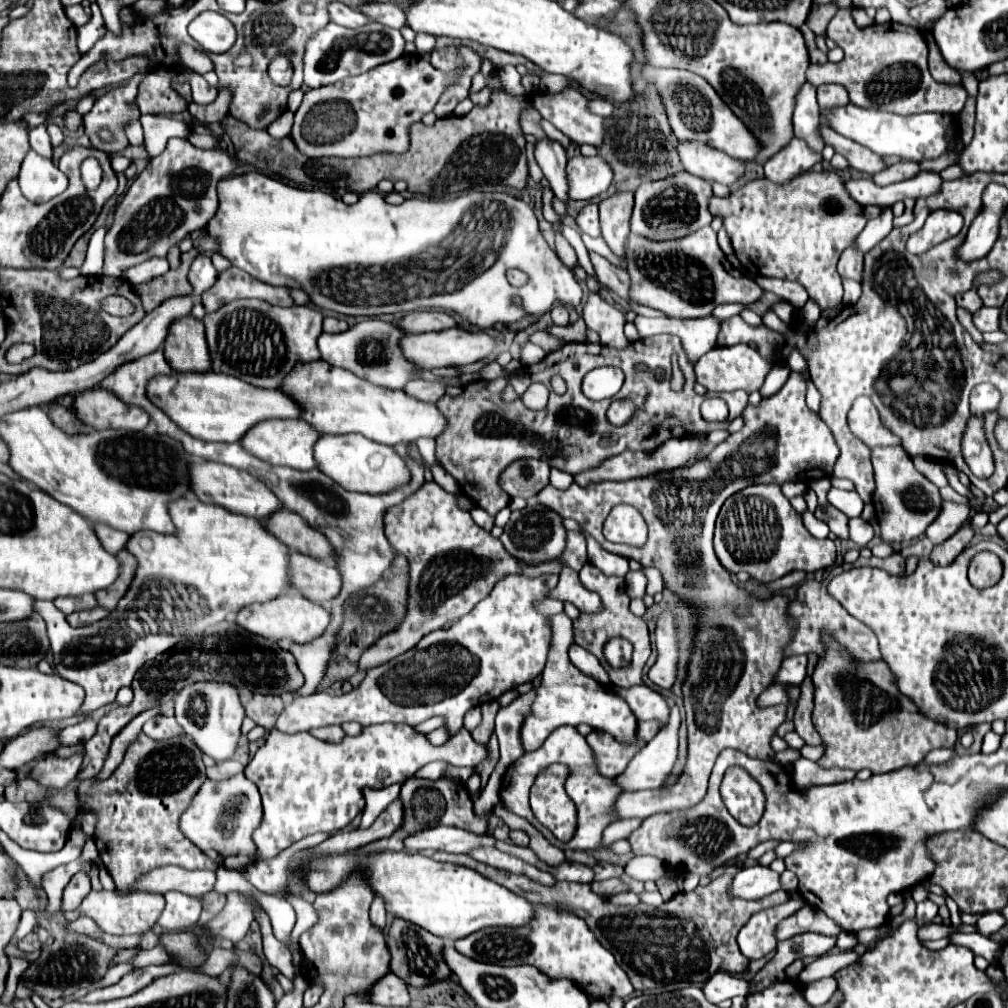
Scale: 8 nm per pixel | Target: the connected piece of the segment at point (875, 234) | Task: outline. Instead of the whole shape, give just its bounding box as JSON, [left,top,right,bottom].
[854,206,894,252]

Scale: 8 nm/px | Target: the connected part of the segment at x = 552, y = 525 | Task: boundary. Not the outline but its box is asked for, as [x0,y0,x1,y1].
[500,508,566,566]

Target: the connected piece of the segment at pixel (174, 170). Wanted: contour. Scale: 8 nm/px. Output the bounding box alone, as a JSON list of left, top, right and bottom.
[104,138,236,278]

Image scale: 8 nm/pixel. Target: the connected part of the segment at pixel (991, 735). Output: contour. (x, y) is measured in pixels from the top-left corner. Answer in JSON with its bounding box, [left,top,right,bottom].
[982,732,1002,754]

